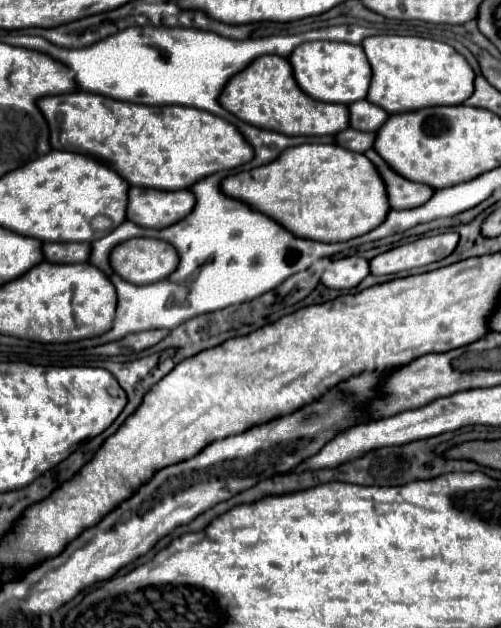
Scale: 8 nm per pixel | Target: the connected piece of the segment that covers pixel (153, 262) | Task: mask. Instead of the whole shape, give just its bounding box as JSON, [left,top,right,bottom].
[110,239,178,285]

